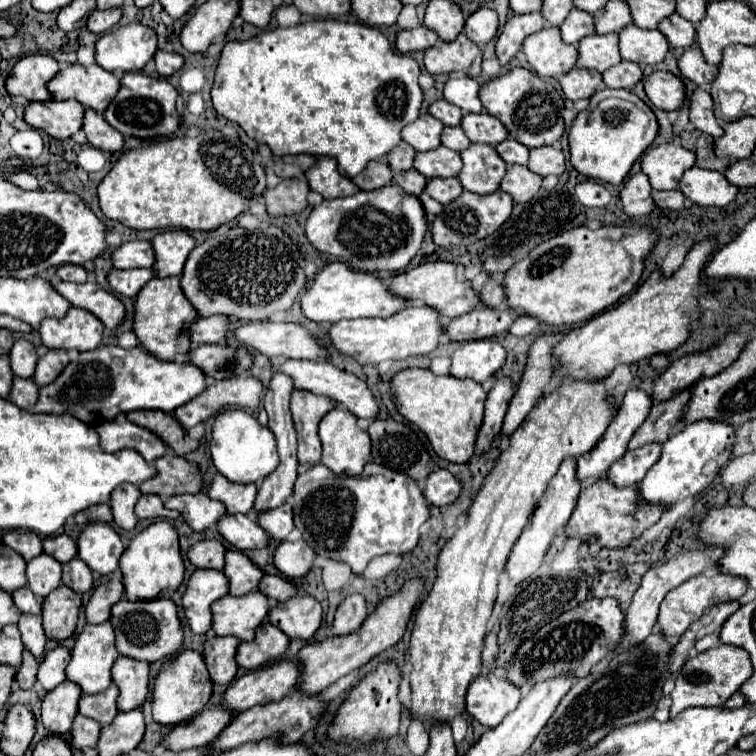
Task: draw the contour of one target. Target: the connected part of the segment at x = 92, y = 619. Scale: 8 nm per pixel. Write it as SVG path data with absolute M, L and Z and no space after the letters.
M110 580L110 582L102 582L94 588L86 608L84 608L84 616L88 620L88 624L102 624L110 618L110 608L122 598L124 594L124 586L120 580Z

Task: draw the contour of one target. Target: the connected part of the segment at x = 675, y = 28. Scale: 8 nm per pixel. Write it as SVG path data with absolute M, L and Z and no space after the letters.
M676 12L662 20L658 24L658 30L668 38L670 46L674 48L688 48L694 42L694 24L684 20Z

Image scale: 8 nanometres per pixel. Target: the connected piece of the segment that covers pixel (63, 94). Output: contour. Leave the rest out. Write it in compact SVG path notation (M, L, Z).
M70 64L62 68L48 84L54 100L78 100L82 106L96 110L98 114L114 100L120 88L118 76L106 72L98 64L80 66Z

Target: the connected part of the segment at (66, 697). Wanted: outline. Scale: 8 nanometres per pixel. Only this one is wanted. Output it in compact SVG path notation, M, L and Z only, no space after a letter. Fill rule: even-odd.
M62 682L58 688L50 690L42 700L42 724L54 734L64 734L70 730L72 718L76 716L76 706L82 696L78 684Z

